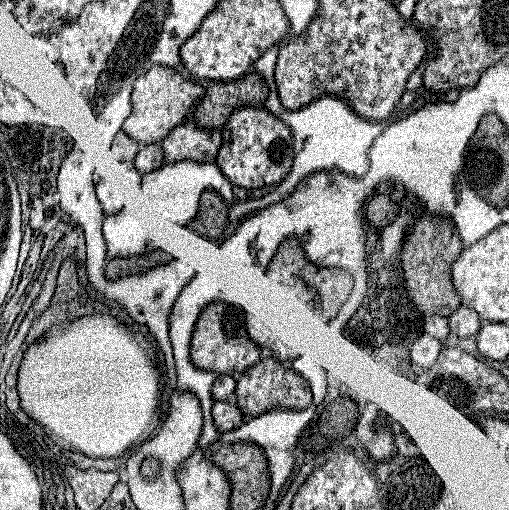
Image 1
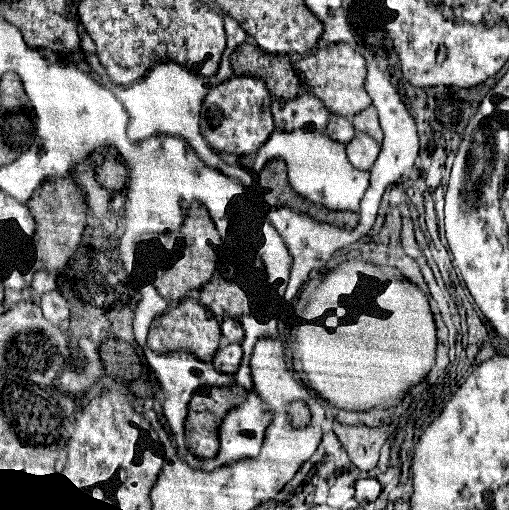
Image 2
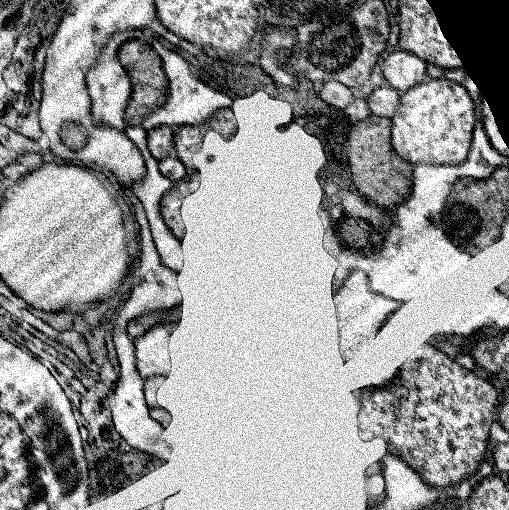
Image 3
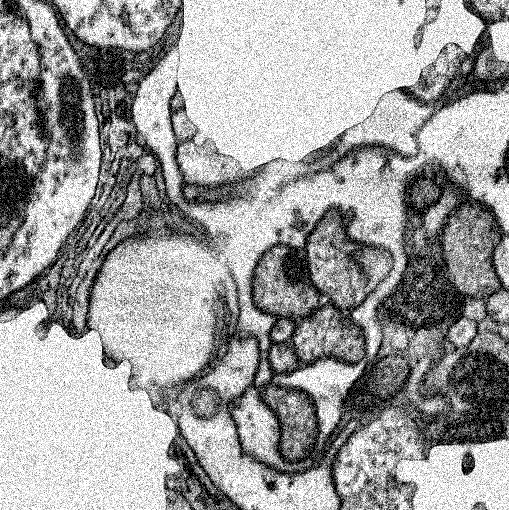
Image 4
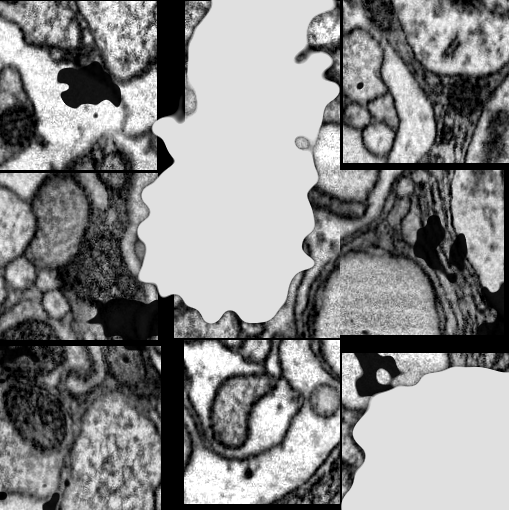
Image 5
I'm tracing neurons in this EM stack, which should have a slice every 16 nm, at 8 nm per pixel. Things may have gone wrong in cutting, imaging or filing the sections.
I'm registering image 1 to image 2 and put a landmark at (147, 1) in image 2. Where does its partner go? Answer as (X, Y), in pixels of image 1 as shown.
(355, 36)

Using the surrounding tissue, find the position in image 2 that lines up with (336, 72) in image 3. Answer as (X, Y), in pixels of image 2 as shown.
(43, 327)

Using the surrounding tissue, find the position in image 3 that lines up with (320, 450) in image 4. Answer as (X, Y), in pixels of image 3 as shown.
(154, 40)

